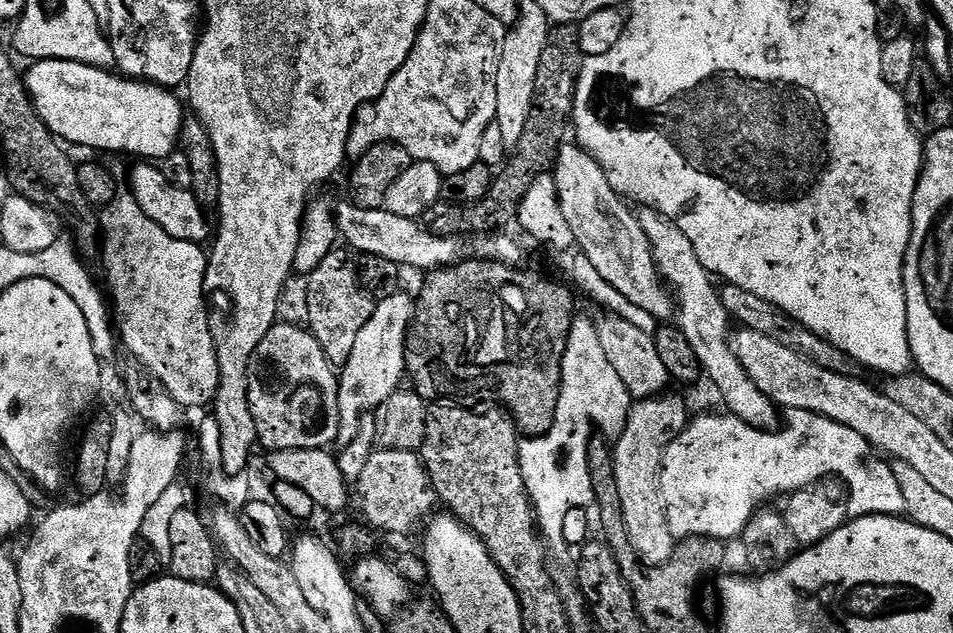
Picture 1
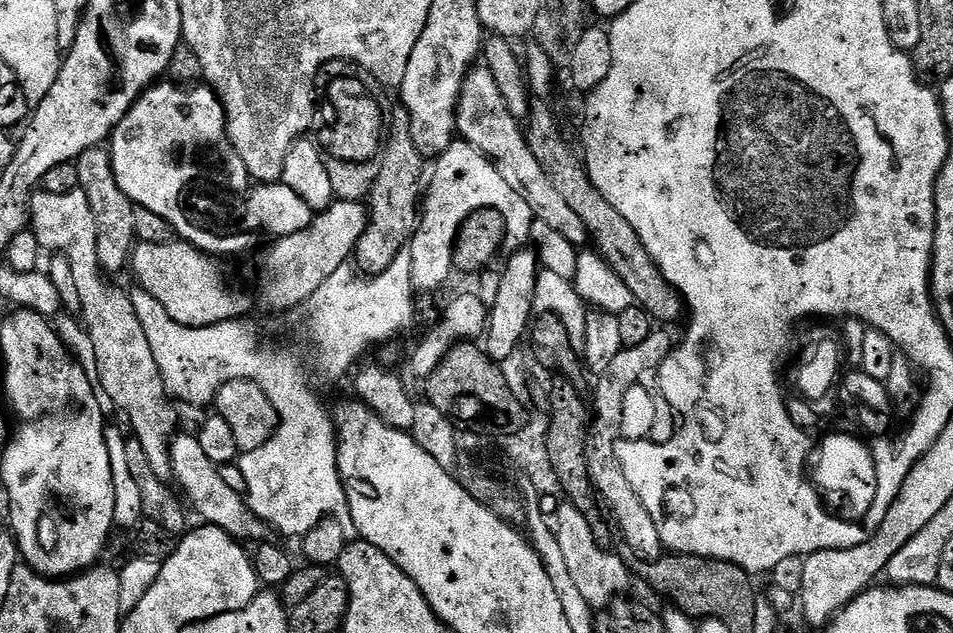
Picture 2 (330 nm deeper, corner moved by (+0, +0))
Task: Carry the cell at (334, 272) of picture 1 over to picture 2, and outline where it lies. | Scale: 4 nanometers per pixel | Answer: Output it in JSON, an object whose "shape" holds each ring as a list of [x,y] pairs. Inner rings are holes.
{"shape":[[[396,106],[393,112],[391,109],[390,135],[382,149],[380,162],[380,173],[372,184],[372,197],[366,200],[370,209],[368,225],[362,238],[356,243],[354,253],[355,267],[369,277],[382,274],[399,252],[409,247],[412,233],[418,225],[422,185],[426,180],[426,158],[420,153],[418,146],[414,146],[414,138],[410,134],[410,114],[402,106]]]}

